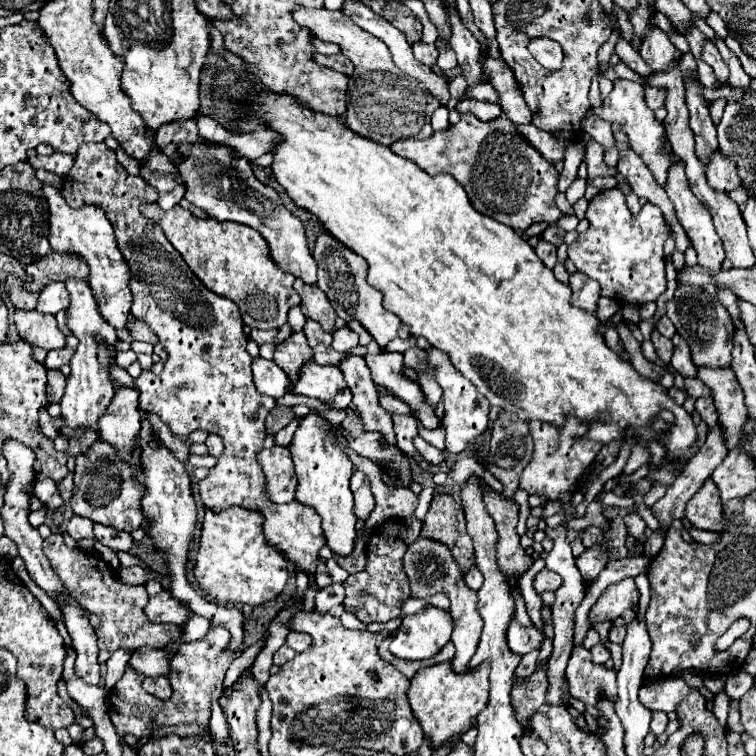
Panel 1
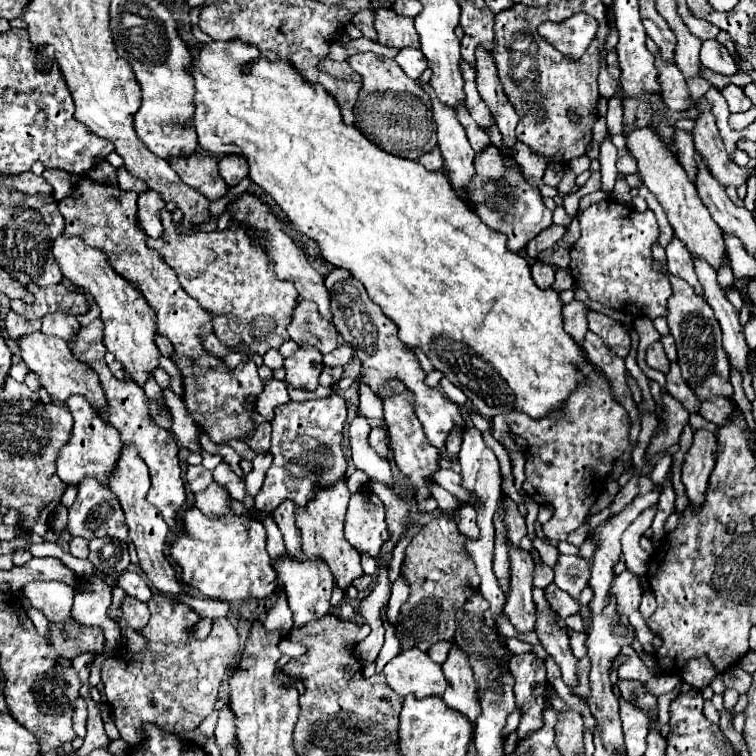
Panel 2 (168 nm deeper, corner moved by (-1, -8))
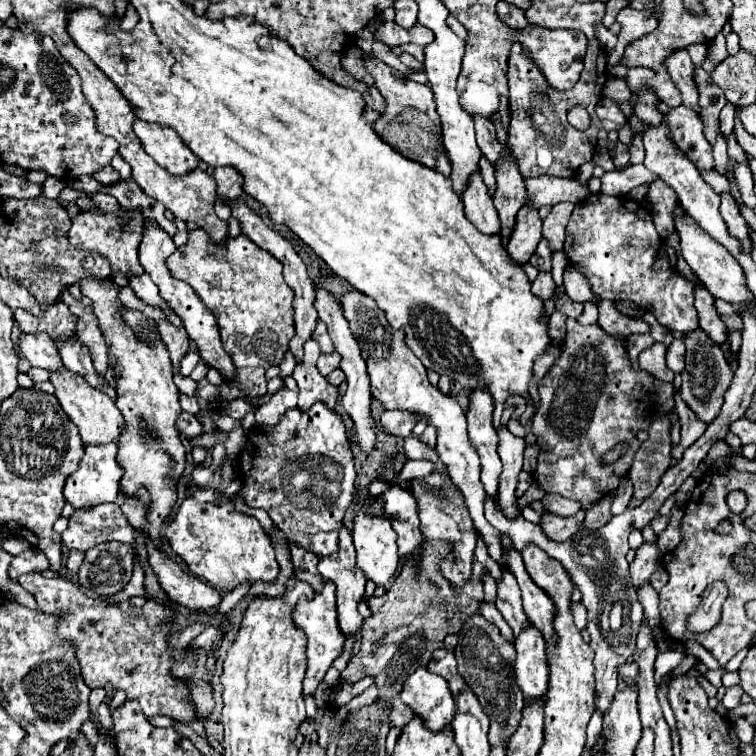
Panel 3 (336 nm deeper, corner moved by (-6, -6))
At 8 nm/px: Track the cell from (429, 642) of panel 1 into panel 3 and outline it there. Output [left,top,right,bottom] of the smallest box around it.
[400,666,456,732]

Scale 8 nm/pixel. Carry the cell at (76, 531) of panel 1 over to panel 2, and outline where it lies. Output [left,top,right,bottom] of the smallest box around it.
[69,538,87,558]

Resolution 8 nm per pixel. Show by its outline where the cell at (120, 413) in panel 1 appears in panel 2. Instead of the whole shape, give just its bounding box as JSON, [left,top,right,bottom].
[109,446,183,596]

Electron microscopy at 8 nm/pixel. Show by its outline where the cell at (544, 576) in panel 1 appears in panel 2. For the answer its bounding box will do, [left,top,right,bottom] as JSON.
[545,584,579,620]

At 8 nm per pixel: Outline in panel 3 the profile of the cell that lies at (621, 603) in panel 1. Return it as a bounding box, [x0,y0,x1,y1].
[630,542,662,588]

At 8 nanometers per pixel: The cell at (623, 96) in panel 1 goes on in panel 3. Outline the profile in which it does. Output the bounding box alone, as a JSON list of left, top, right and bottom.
[674,202,754,312]

